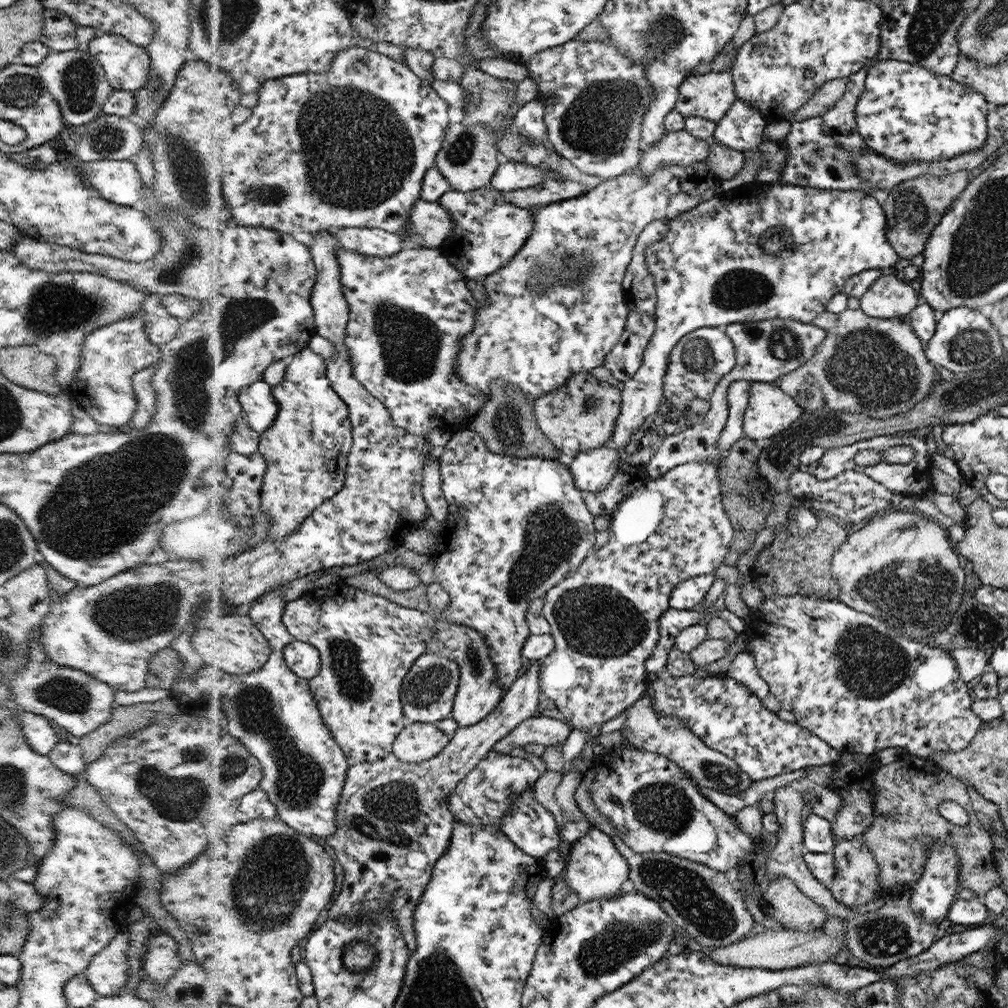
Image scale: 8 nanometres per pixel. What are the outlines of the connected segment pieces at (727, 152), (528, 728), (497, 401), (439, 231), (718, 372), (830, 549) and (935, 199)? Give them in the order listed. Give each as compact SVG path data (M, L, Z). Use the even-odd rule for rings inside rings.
M714 136L708 139L706 138L705 141L710 141L710 154L705 158L710 168L722 181L734 178L745 165L742 151L722 146L722 144L717 142Z
M535 715L521 722L512 733L498 741L492 751L510 755L513 748L523 747L528 743L548 747L554 743L564 744L570 732L568 725L559 719Z
M500 379L493 382L489 399L477 413L469 429L476 432L476 434L480 434L485 439L489 449L496 454L505 454L516 458L528 458L538 455L545 459L558 459L558 453L556 453L557 447L554 442L538 426L534 402L530 402L527 396L512 383L506 385L506 382L504 382L504 385L502 385Z
M420 200L411 212L411 233L404 236L409 246L438 249L454 234L455 218L440 201Z
M704 328L686 334L674 346L664 378L664 396L676 410L686 411L694 398L709 400L717 385L736 368L736 347L718 328Z
M827 515L818 516L818 526L807 535L797 532L785 535L783 525L774 525L774 538L759 552L754 565L755 582L760 584L760 590L767 598L778 594L788 596L815 594L820 598L837 599L840 587L831 574L831 558L834 551L848 536L841 520Z
M958 170L940 176L926 173L921 177L901 182L889 190L883 204L888 219L888 239L900 258L911 259L924 253L926 241L948 212L949 206L968 188L970 179L969 170Z

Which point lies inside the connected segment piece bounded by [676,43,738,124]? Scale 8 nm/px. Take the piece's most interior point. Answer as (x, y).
(710, 96)

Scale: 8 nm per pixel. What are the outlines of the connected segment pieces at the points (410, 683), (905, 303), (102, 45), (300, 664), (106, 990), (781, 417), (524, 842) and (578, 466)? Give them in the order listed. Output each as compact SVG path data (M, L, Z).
M444 653L423 654L408 673L401 690L409 723L435 723L452 717L460 680L461 669L454 658Z
M882 275L860 298L860 309L873 318L908 316L918 304L918 294L907 281L895 275Z
M97 33L89 53L103 66L112 89L135 93L146 84L151 62L144 46L115 34Z
M296 640L289 644L285 650L285 657L289 662L290 668L302 678L313 679L322 670L321 650L301 640Z
M126 923L108 946L90 961L84 975L98 996L116 995L125 988L129 967L128 947L129 925Z
M752 381L743 435L754 442L770 440L790 429L803 412L793 395L786 394L777 384Z
M522 792L516 798L510 814L501 818L501 831L526 854L538 858L558 849L562 842L553 815L537 802L533 792Z
M607 445L578 453L568 467L578 490L598 492L620 475L621 461L617 449Z

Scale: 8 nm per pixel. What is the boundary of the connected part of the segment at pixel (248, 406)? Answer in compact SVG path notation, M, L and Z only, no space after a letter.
M262 380L242 389L240 395L246 421L257 432L268 432L281 413L281 403L274 394L274 386Z

